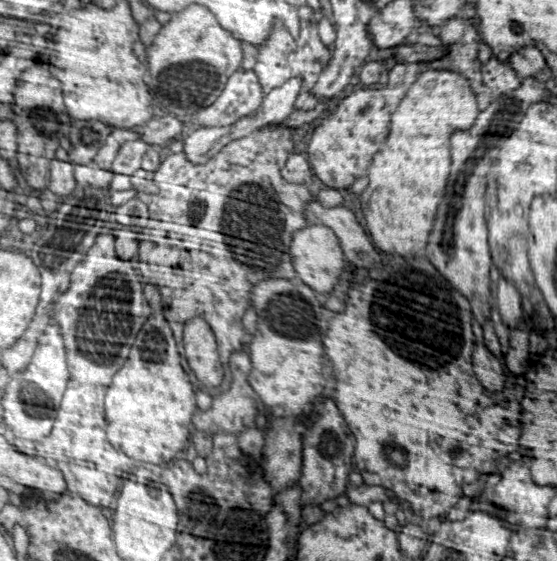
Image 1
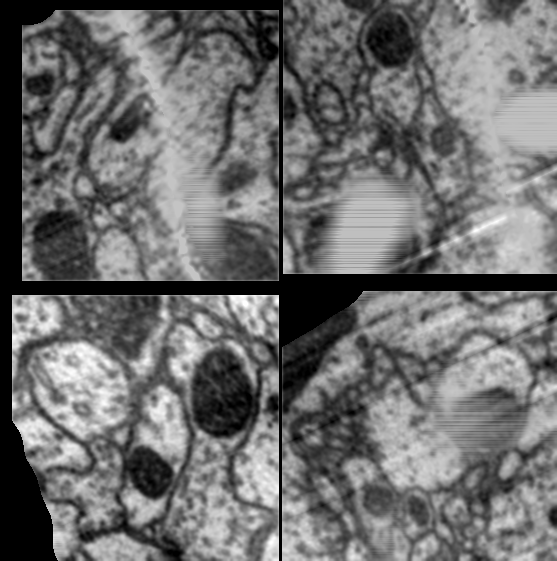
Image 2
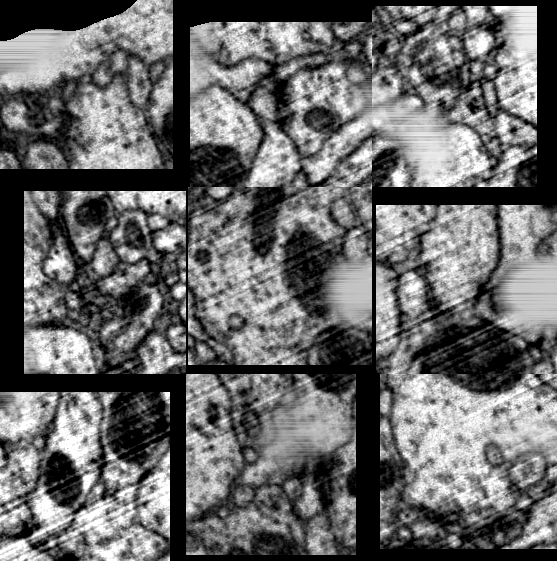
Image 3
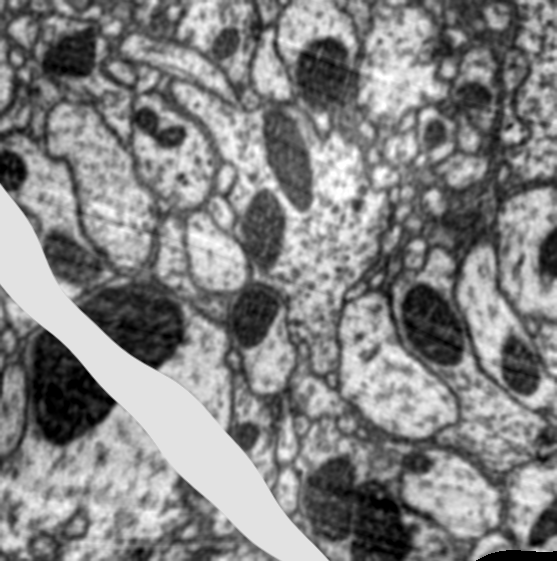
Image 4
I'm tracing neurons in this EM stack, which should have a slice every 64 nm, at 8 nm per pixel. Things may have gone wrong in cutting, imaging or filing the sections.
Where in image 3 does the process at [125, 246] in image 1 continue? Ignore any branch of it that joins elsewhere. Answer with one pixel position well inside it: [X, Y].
[181, 339]

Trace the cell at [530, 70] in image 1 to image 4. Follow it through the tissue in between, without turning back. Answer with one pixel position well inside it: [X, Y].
[14, 119]

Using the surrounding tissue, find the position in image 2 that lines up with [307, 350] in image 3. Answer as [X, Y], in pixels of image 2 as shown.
[354, 37]

